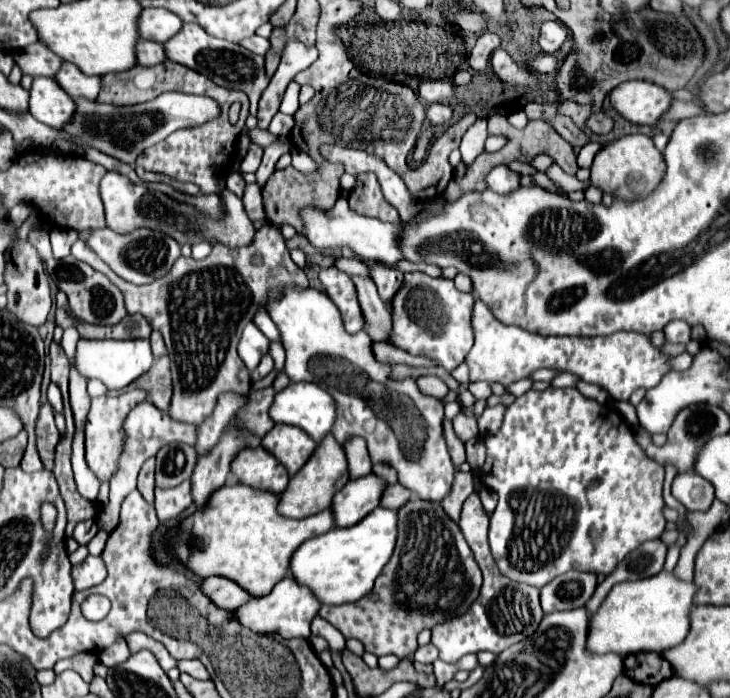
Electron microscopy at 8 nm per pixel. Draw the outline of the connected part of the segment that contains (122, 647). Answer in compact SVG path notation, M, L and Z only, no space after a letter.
M119 639L115 645L111 645L109 649L105 649L105 651L99 653L99 661L101 661L103 665L107 665L107 667L113 667L113 665L117 665L117 663L127 661L129 655L131 655L131 651L129 651L125 639Z

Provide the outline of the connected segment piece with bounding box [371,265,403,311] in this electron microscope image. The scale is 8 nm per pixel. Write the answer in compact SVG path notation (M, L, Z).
M371 265L371 277L379 289L379 295L385 303L385 307L391 311L391 299L395 297L397 289L403 283L403 273L397 269L385 269L379 265Z

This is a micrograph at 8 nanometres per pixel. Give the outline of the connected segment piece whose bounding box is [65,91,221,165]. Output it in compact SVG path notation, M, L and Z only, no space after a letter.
M177 91L161 93L153 101L131 105L131 107L115 107L89 99L75 99L75 103L77 103L77 111L73 115L73 121L65 127L65 131L79 137L85 145L91 145L129 165L135 165L135 159L143 149L163 141L173 131L205 125L221 113L217 101L213 101L211 97L185 95Z

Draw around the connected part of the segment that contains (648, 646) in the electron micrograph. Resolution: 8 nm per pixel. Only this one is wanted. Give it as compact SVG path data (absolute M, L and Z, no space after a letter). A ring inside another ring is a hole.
M661 571L645 581L625 581L615 585L603 605L589 619L587 651L589 653L639 653L665 651L679 645L689 633L689 609L693 607L695 583L679 581L673 573Z

